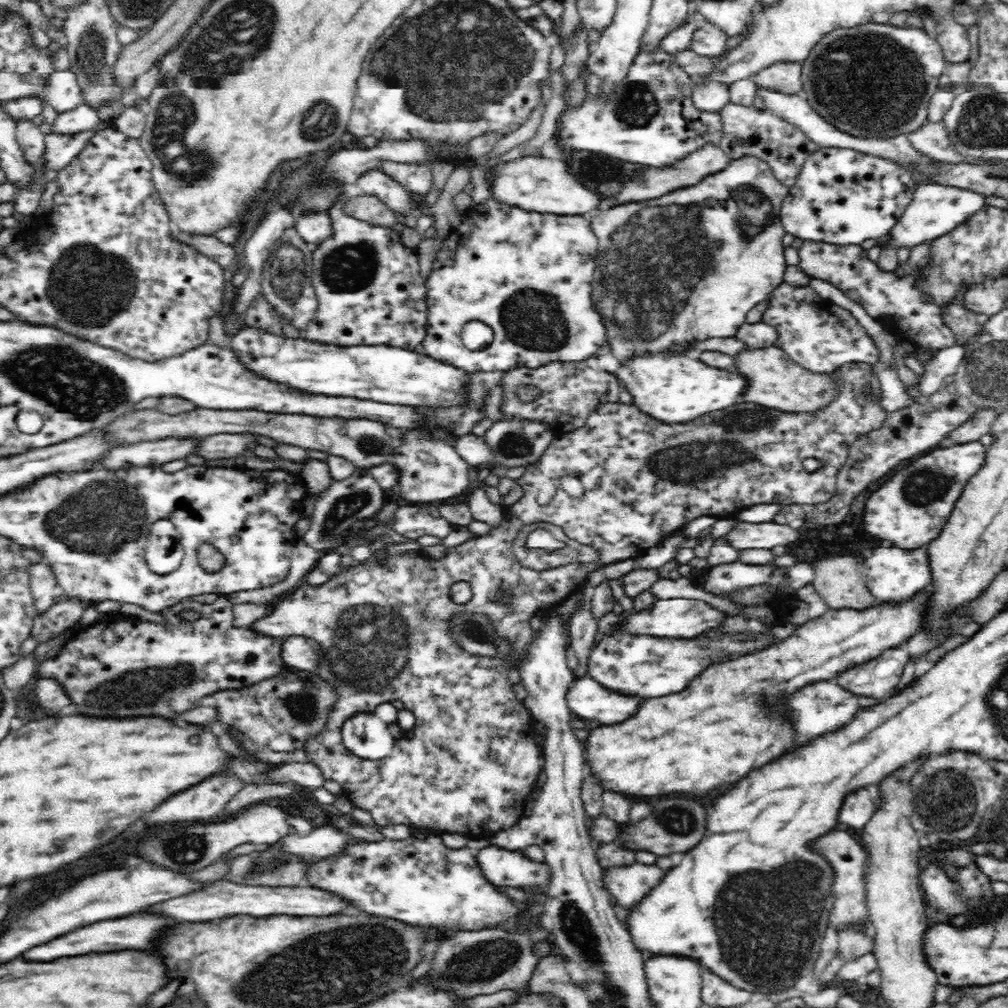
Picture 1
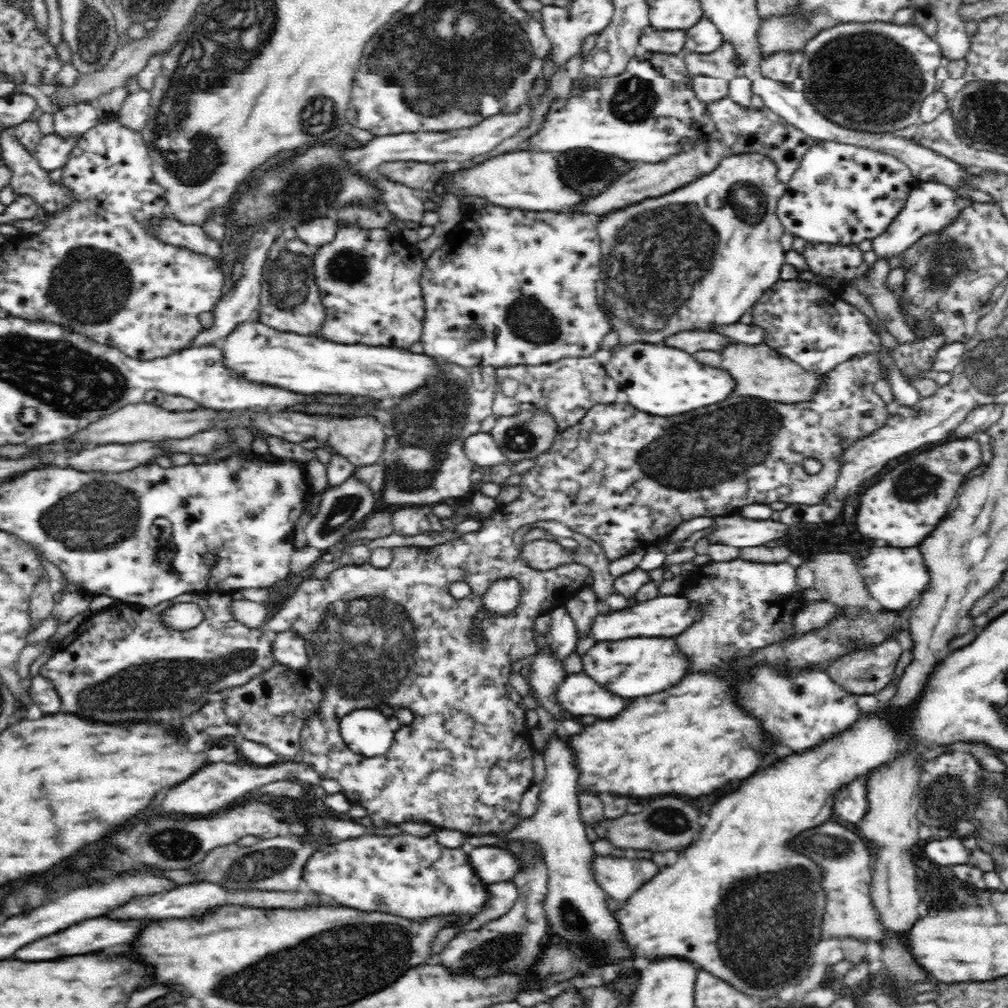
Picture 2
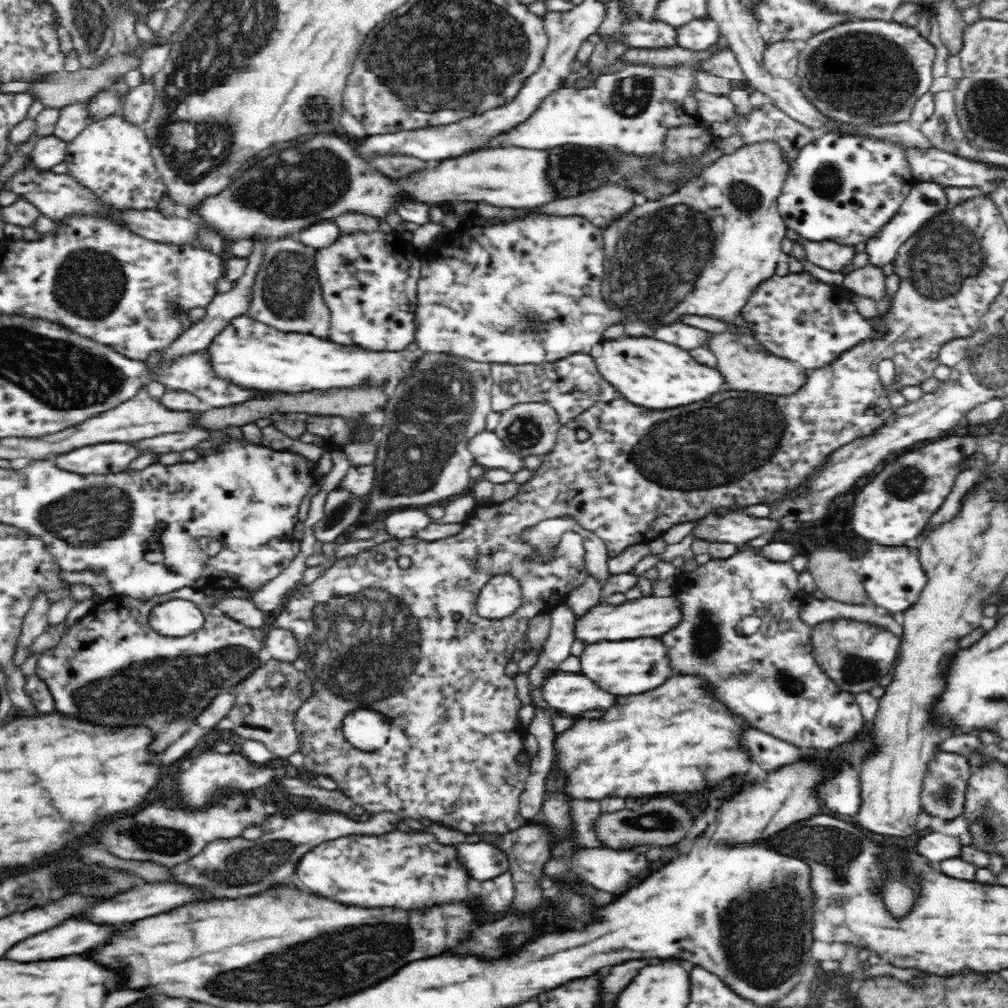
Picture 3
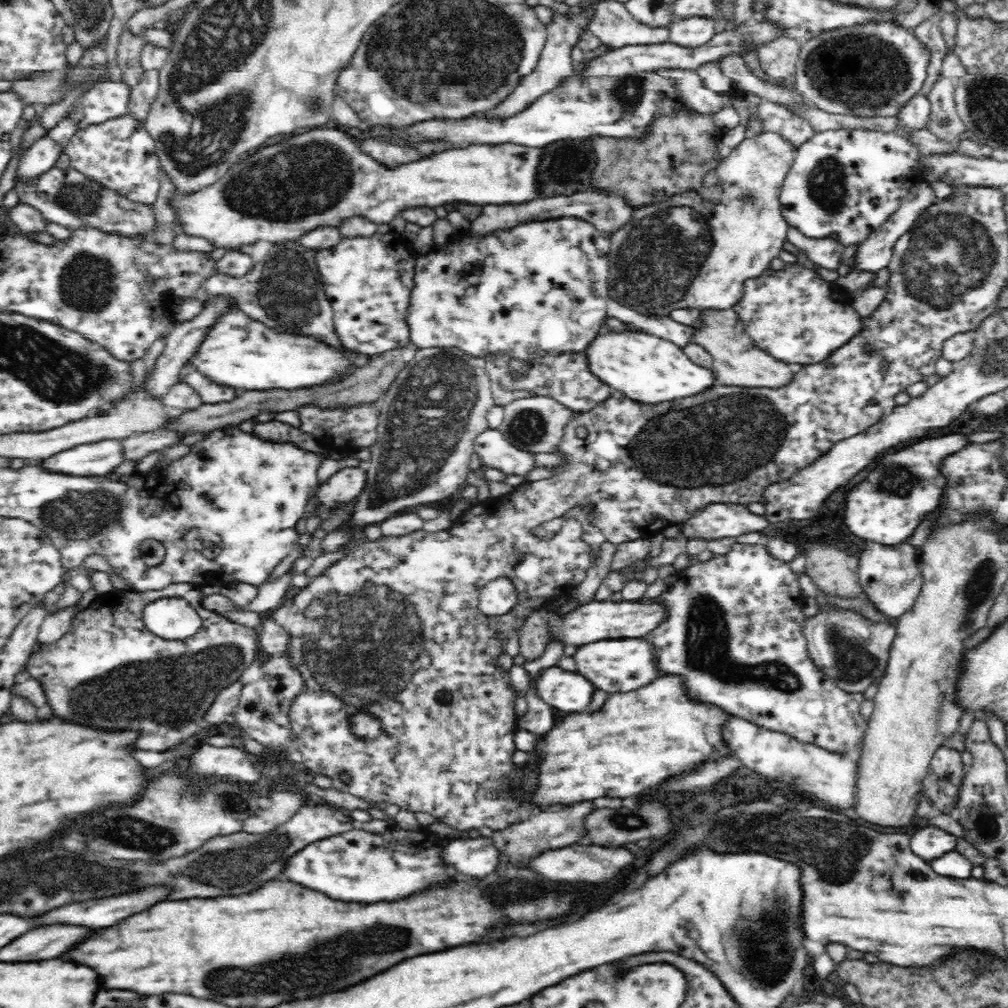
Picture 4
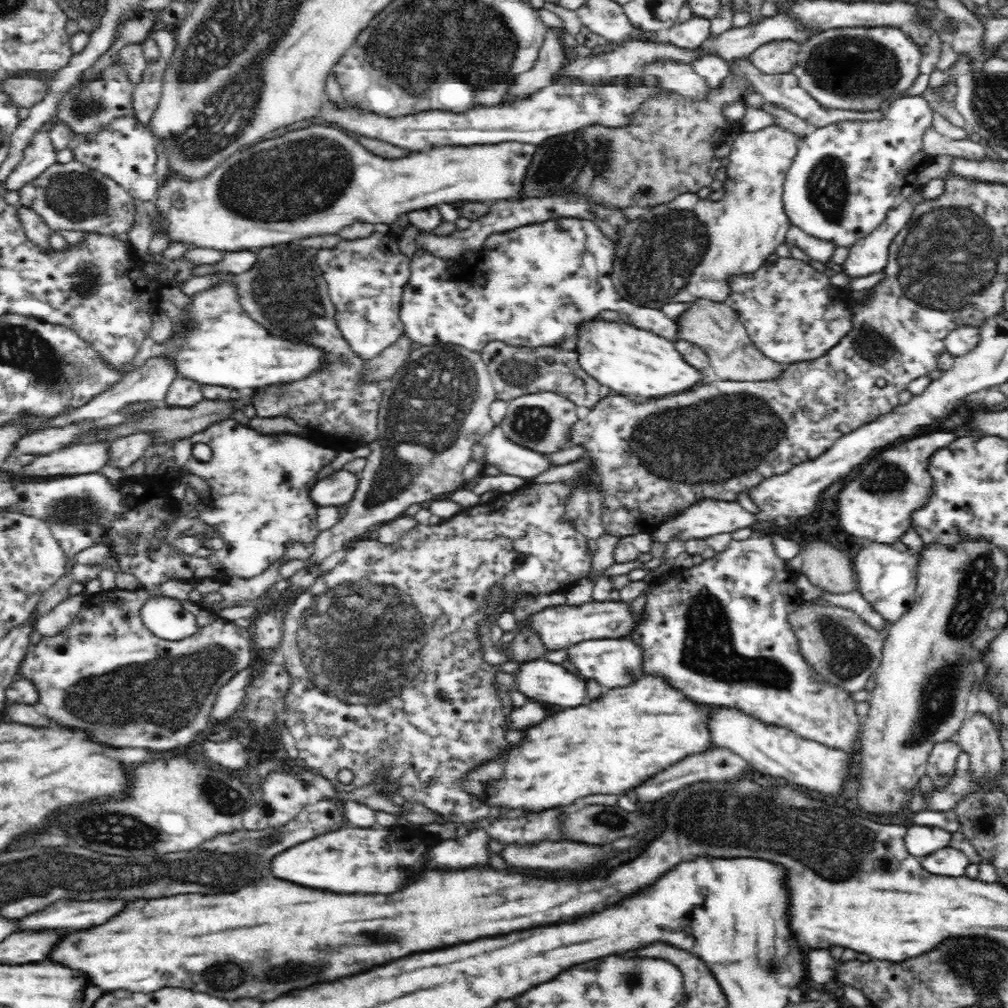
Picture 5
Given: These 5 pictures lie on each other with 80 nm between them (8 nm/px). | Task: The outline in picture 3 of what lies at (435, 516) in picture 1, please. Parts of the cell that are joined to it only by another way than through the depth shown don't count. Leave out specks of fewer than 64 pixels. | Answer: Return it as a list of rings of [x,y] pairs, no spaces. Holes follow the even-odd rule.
[[[412,508],[389,514],[383,521],[386,526],[385,532],[401,539],[416,535],[416,532],[422,530],[432,520],[421,508]]]

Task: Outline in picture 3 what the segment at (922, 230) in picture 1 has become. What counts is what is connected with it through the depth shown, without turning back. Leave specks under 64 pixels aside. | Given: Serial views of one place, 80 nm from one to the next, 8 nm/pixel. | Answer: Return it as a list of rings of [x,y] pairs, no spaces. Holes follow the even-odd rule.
[[[918,181],[916,186],[912,186],[910,192],[904,198],[902,206],[898,212],[866,242],[866,256],[868,256],[868,264],[872,264],[876,268],[882,268],[886,264],[890,264],[896,256],[897,250],[906,242],[911,234],[921,230],[936,214],[940,211],[946,210],[948,205],[948,198],[944,191],[944,186],[936,184],[935,182]]]

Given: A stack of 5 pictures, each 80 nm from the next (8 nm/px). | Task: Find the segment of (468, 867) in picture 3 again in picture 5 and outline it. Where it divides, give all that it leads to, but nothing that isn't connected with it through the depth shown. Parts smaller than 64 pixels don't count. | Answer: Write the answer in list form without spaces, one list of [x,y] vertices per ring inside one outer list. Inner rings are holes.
[[[472,830],[458,840],[444,840],[424,854],[426,864],[438,864],[448,868],[462,868],[470,864],[486,864],[486,832]]]

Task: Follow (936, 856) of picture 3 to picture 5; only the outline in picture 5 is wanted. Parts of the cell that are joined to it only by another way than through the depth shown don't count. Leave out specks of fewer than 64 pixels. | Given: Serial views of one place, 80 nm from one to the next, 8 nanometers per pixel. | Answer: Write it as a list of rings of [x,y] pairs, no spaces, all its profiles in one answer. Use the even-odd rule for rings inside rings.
[[[912,825],[907,828],[903,841],[907,851],[917,858],[926,856],[949,845],[951,833],[939,827]]]

